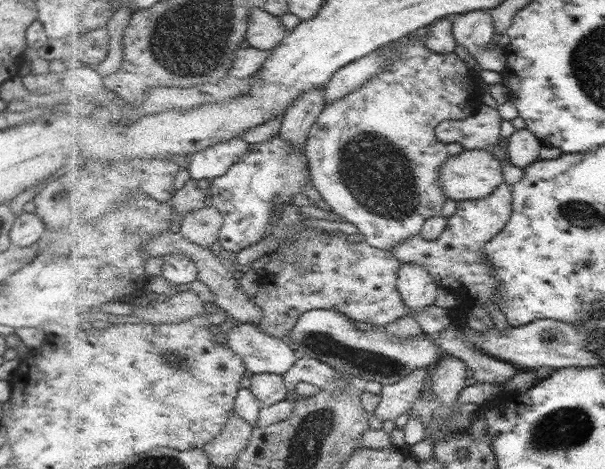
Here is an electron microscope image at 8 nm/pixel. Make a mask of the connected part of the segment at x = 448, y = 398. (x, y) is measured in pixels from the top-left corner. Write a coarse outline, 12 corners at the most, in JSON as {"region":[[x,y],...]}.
{"region":[[447,355],[432,368],[432,387],[445,404],[467,388],[465,359]]}

